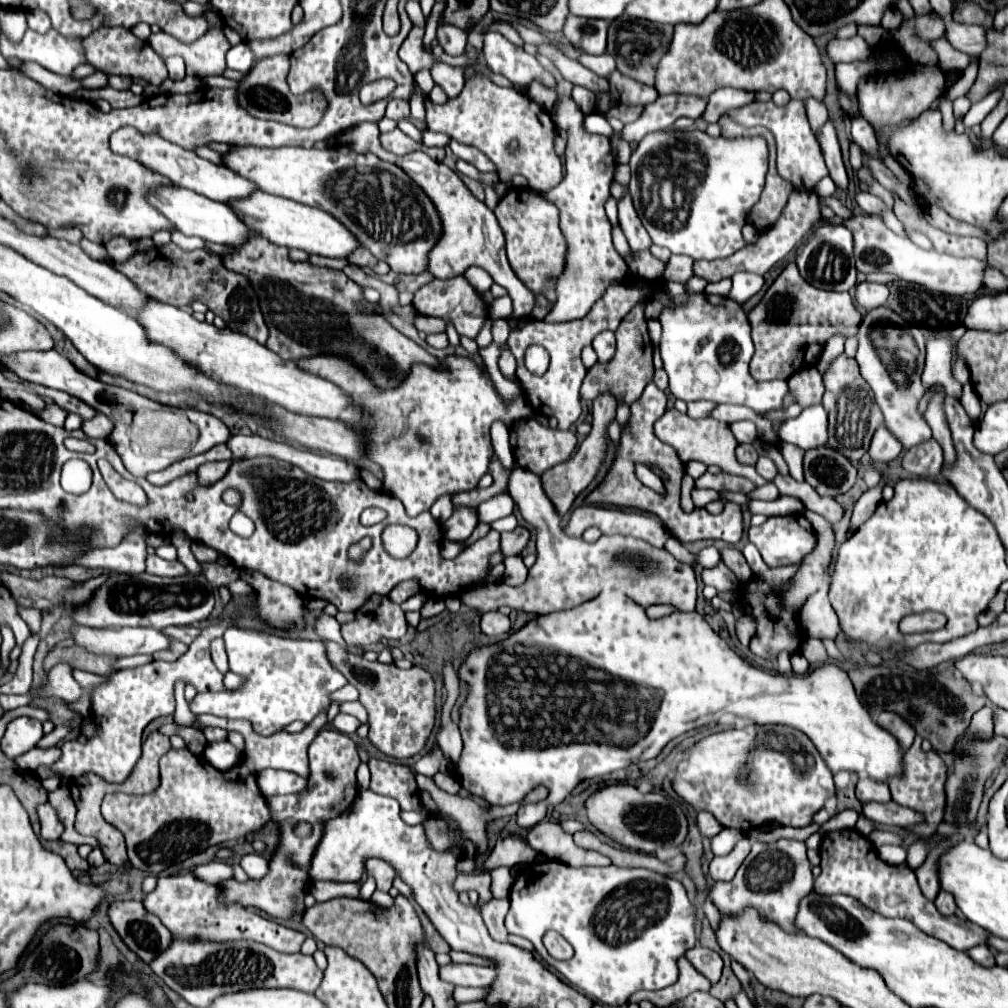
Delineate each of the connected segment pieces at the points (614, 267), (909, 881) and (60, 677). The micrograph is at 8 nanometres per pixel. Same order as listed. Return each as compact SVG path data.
M558 95L554 99L556 127L568 133L566 147L566 175L554 189L542 193L560 209L560 229L568 237L568 269L556 285L556 303L544 317L546 323L566 323L582 319L590 313L592 305L604 297L606 289L628 277L628 265L612 245L612 227L604 213L604 203L610 199L610 185L614 181L616 161L612 155L610 139L604 135L590 135L582 131L584 113L572 97Z
M844 829L844 831L826 833L820 843L820 857L822 857L822 873L816 877L816 883L814 883L816 893L850 895L858 899L864 907L884 917L892 917L892 919L900 917L900 919L912 921L926 935L932 935L958 951L968 951L974 945L986 943L986 931L980 929L976 923L970 923L956 915L950 915L950 917L940 915L934 901L928 901L922 895L914 871L904 863L902 865L884 863L878 857L876 847L858 831Z
M64 663L56 665L50 673L48 673L48 683L44 687L44 695L56 695L60 699L64 699L66 703L76 703L82 697L84 689L80 687L80 683L74 679L72 669Z

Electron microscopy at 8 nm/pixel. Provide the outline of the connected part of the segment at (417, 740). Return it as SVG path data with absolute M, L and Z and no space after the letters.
M326 641L328 657L332 657L332 665L344 673L350 685L360 691L360 703L368 711L368 739L370 743L396 761L408 761L418 755L434 729L436 721L436 685L432 675L422 667L398 669L394 663L370 663L362 655L352 653L348 649L340 649L340 645Z

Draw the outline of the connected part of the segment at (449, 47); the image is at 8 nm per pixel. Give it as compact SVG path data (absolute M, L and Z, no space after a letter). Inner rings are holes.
M438 25L438 41L442 45L442 49L448 53L448 55L462 55L466 45L468 45L468 35L466 31L460 31L452 25Z

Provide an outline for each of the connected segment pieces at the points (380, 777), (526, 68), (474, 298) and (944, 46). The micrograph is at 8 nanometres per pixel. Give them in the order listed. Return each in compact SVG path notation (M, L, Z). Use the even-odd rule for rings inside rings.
M370 759L368 761L372 781L370 791L394 797L402 811L414 811L420 805L420 793L414 773L408 765L394 763L390 759Z
M490 31L484 37L484 57L488 67L494 73L508 77L512 83L530 85L532 81L540 81L546 87L556 87L556 81L550 71L546 71L536 57L528 55L522 47L510 43L502 33Z
M456 277L456 279L448 279L448 281L440 281L434 279L426 285L422 285L416 293L414 293L414 301L412 301L414 309L418 313L430 315L430 317L440 317L444 321L452 321L452 325L456 327L458 335L466 335L470 339L474 339L480 329L484 327L484 319L490 313L488 303L482 299L482 295L466 281L466 277Z
M940 37L940 39L936 39L936 41L928 41L930 43L930 47L938 53L938 57L940 57L940 63L948 69L948 65L952 65L952 67L958 67L958 69L966 69L968 67L968 63L970 63L970 55L964 55L964 53L960 53L960 51L956 51L956 49L950 49L950 45L948 45L948 41L944 41L944 37Z

